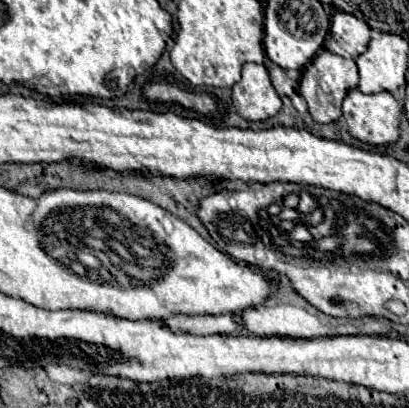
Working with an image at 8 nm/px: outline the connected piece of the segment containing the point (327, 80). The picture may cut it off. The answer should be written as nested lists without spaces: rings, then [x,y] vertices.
[[[321,49],[319,55],[315,55],[315,59],[305,67],[299,81],[299,93],[307,101],[313,121],[333,123],[341,117],[341,101],[345,99],[349,89],[357,87],[357,83],[359,83],[359,73],[353,59],[345,59],[327,49]]]

